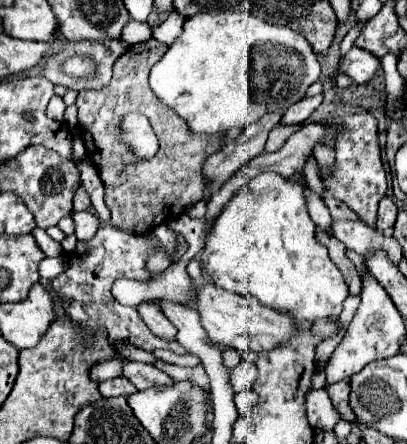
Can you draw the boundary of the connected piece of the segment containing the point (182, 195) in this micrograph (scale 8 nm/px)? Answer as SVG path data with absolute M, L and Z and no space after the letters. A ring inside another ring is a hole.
M155 38L147 40L145 44L131 46L131 52L125 52L125 56L117 60L109 88L99 92L79 92L75 102L79 108L79 126L83 130L81 136L87 154L105 184L105 204L111 210L111 224L135 234L145 234L157 224L167 222L167 218L173 218L177 204L177 212L183 214L185 206L205 198L207 180L201 172L203 162L207 156L221 150L225 138L225 134L213 134L209 138L205 134L193 134L181 116L157 100L147 78L151 66L159 62L165 52L167 44L157 42ZM131 110L145 114L159 138L159 152L151 160L135 162L127 148L117 140L117 122Z

